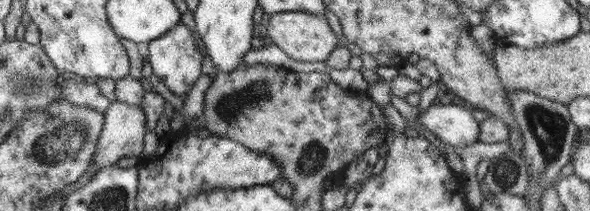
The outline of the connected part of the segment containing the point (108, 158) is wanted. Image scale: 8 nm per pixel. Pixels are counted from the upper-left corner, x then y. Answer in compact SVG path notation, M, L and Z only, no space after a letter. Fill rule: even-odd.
M111 100L104 113L104 124L97 140L97 148L93 152L93 175L97 175L103 167L116 165L123 157L142 159L145 132L145 115L140 105L129 106Z

